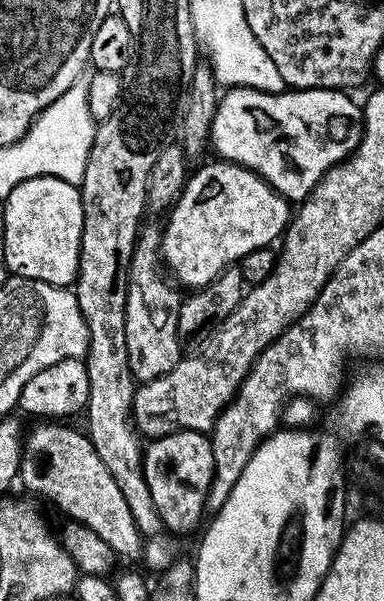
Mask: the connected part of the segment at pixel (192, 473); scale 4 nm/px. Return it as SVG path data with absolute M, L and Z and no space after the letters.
M177 431L159 439L149 440L145 444L142 456L144 481L148 481L148 493L152 493L152 501L156 501L156 509L162 511L163 520L178 519L182 527L190 523L190 519L198 519L207 514L206 498L214 476L212 461L212 445L209 438L201 431Z

